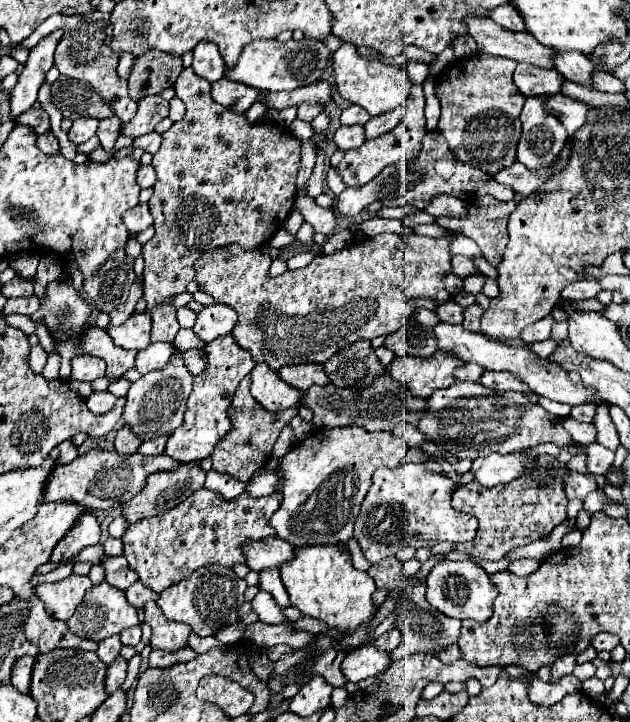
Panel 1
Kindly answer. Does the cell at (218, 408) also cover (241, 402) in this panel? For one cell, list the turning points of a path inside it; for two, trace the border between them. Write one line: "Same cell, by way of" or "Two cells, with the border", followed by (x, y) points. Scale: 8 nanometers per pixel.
Two cells, with the border (210, 457), (214, 447), (226, 435), (230, 434), (232, 428), (229, 416), (231, 400), (240, 381), (250, 374)

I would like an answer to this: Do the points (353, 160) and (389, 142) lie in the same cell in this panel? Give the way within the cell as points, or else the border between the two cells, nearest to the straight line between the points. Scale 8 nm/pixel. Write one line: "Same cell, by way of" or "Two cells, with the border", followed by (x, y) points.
Same cell, by way of (372, 155)

